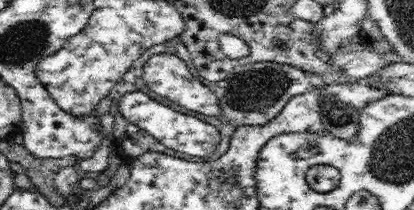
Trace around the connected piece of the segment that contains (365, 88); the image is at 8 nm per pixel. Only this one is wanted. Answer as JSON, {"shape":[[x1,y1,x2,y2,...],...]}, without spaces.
{"shape":[[330,83,326,86,325,94,334,94,341,102,355,106,359,111,364,108,364,104,372,100,380,100,390,92,384,89,372,87,363,83]]}

